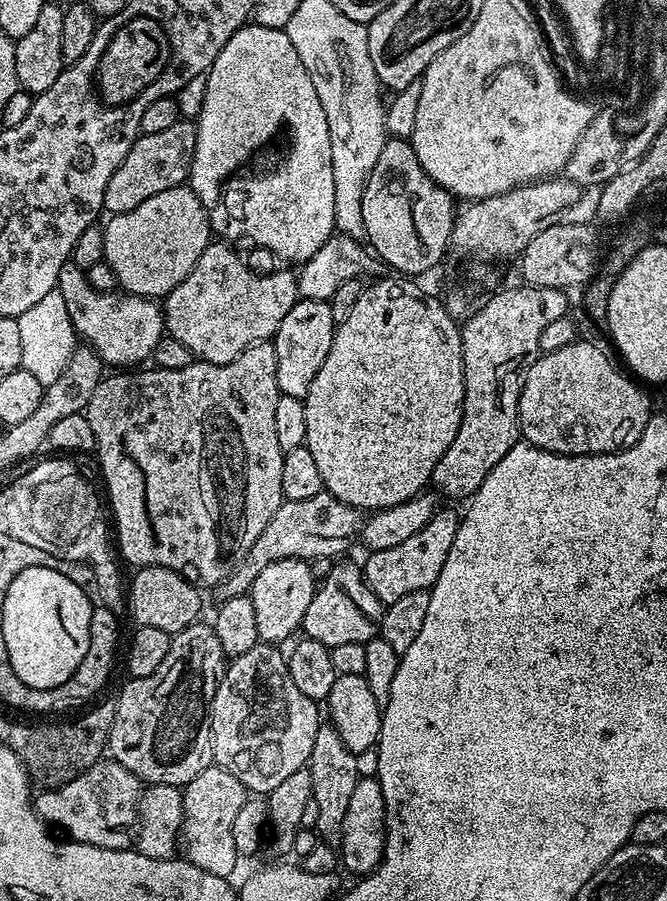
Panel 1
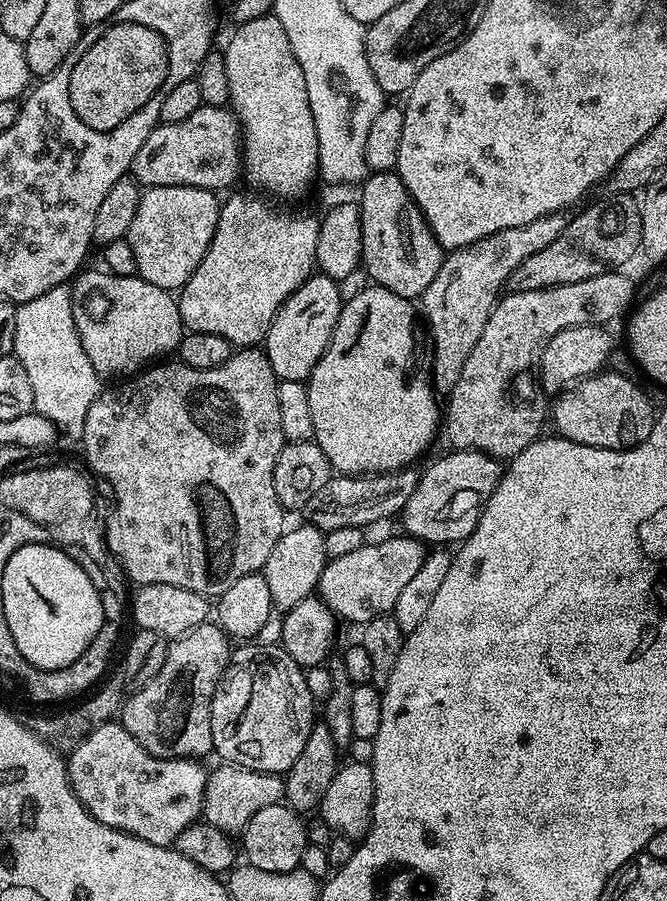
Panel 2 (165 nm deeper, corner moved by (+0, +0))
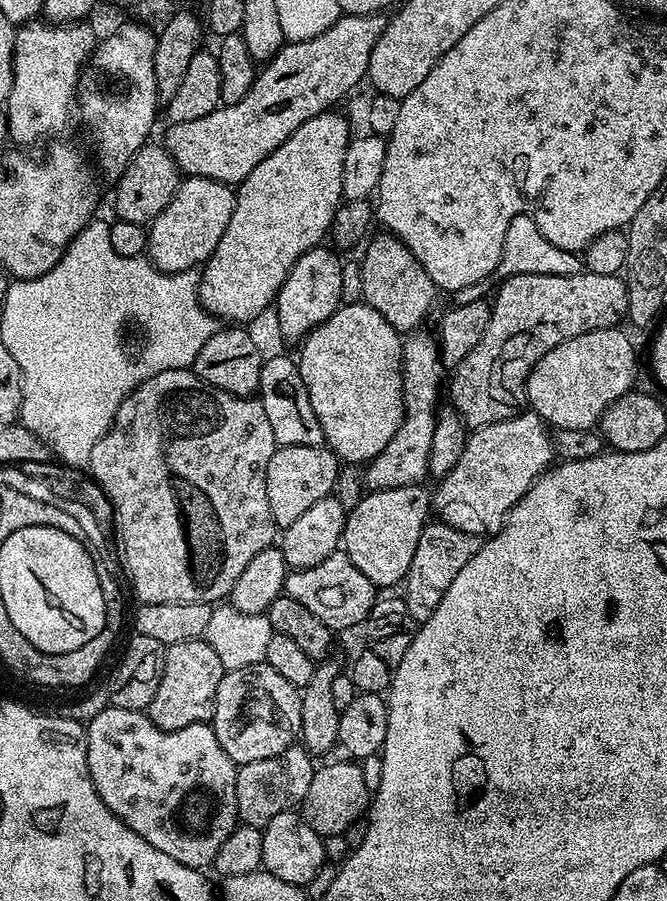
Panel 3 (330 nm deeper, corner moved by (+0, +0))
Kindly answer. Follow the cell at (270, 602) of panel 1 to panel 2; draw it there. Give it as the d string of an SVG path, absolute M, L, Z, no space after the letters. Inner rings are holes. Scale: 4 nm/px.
M301 522L297 528L289 527L280 535L262 569L266 586L270 586L270 598L277 609L287 610L298 606L302 598L313 595L319 589L320 575L330 559L328 544L324 540L327 540L325 533L307 522Z

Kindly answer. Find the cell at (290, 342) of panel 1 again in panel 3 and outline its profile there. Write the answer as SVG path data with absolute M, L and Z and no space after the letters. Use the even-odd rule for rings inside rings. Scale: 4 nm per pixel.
M331 247L311 248L290 270L286 282L282 282L280 293L276 296L274 313L280 332L288 340L303 341L309 332L326 322L342 307L342 260Z

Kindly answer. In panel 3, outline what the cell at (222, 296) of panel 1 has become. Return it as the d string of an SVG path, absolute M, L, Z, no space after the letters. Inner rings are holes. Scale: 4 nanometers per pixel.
M329 110L310 118L310 122L302 122L302 126L298 126L298 130L294 130L294 134L290 134L290 138L286 138L286 142L282 142L282 146L278 146L278 150L274 150L274 154L262 158L262 162L258 162L258 166L254 166L254 170L250 170L247 178L235 189L236 205L234 206L234 214L230 214L226 234L222 234L222 242L218 242L218 246L214 246L214 254L210 254L210 258L203 264L200 272L200 304L211 316L215 316L217 321L235 322L237 325L244 326L249 323L247 320L258 319L267 308L269 311L275 305L282 282L286 282L294 262L298 262L298 258L302 258L302 254L306 254L311 248L317 247L323 241L320 240L323 236L325 239L329 235L334 214L344 200L342 166L346 162L346 150L350 143L348 124L337 112L336 110Z

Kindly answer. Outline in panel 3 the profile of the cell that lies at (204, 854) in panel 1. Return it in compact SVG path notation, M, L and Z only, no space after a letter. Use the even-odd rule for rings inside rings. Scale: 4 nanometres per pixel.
M303 746L288 748L274 758L262 758L258 762L239 765L236 770L236 797L240 820L263 829L270 822L270 818L274 818L274 814L295 809L310 790L313 771L313 757Z

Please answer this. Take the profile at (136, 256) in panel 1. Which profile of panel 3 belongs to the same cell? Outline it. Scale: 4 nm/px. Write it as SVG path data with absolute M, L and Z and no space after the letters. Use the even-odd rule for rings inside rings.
M201 176L181 179L169 204L147 225L148 259L159 272L199 269L214 254L214 246L222 242L235 205L236 194L229 185Z

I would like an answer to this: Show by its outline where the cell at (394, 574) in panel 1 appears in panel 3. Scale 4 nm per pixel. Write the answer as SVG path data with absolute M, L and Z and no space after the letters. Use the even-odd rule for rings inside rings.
M338 550L326 558L326 562L318 562L318 566L297 568L289 571L284 583L283 595L294 598L294 602L302 602L310 614L318 614L322 622L333 630L352 628L355 624L363 625L368 619L368 612L378 599L376 585L350 562L343 550Z

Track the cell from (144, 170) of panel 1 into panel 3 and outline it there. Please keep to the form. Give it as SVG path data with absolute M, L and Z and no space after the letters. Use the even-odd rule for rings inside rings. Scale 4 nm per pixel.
M344 14L334 22L334 26L314 38L285 43L284 47L257 71L256 80L250 86L246 98L242 98L242 102L224 104L202 118L194 118L194 122L178 122L167 129L169 132L166 149L176 167L185 177L201 176L229 186L239 186L250 174L250 170L254 170L254 166L258 166L262 158L274 154L274 150L278 150L278 146L282 146L282 142L286 142L286 138L290 138L290 134L294 134L294 130L298 130L302 122L310 122L310 118L333 109L335 103L359 80L363 81L367 77L370 54L374 54L374 42L382 38L385 23L385 17L380 14Z

